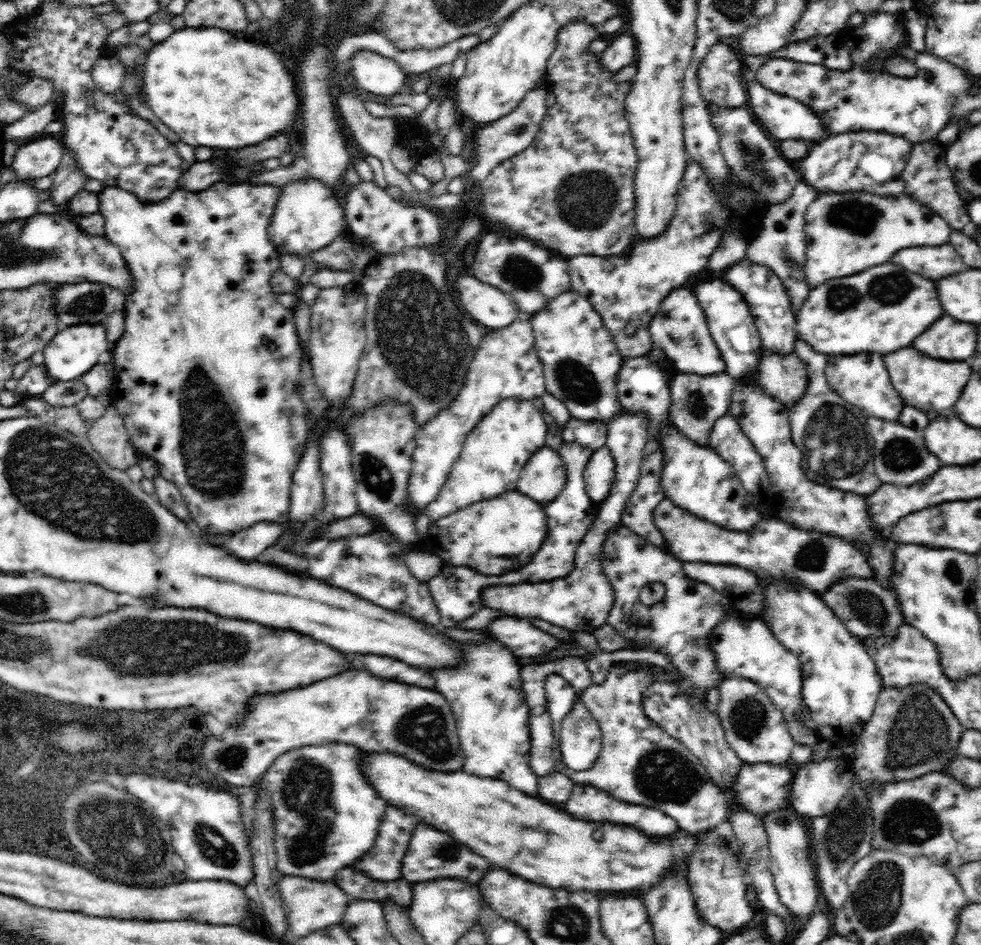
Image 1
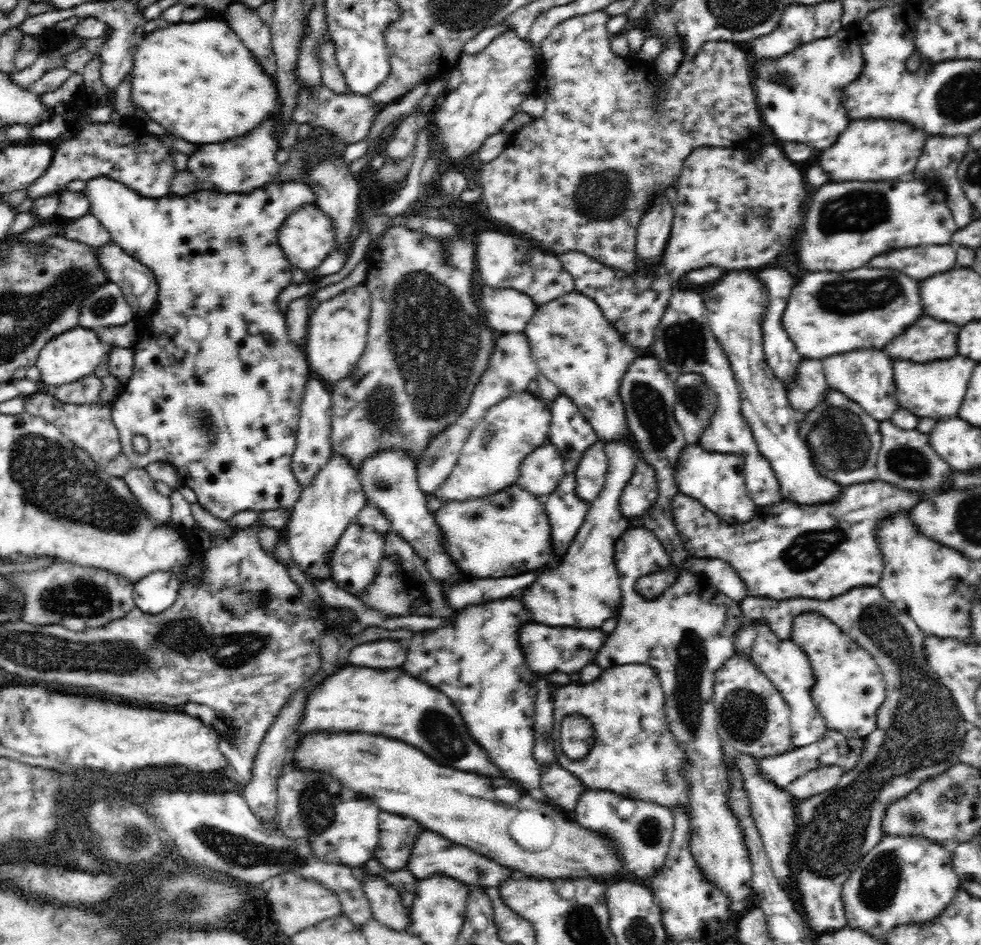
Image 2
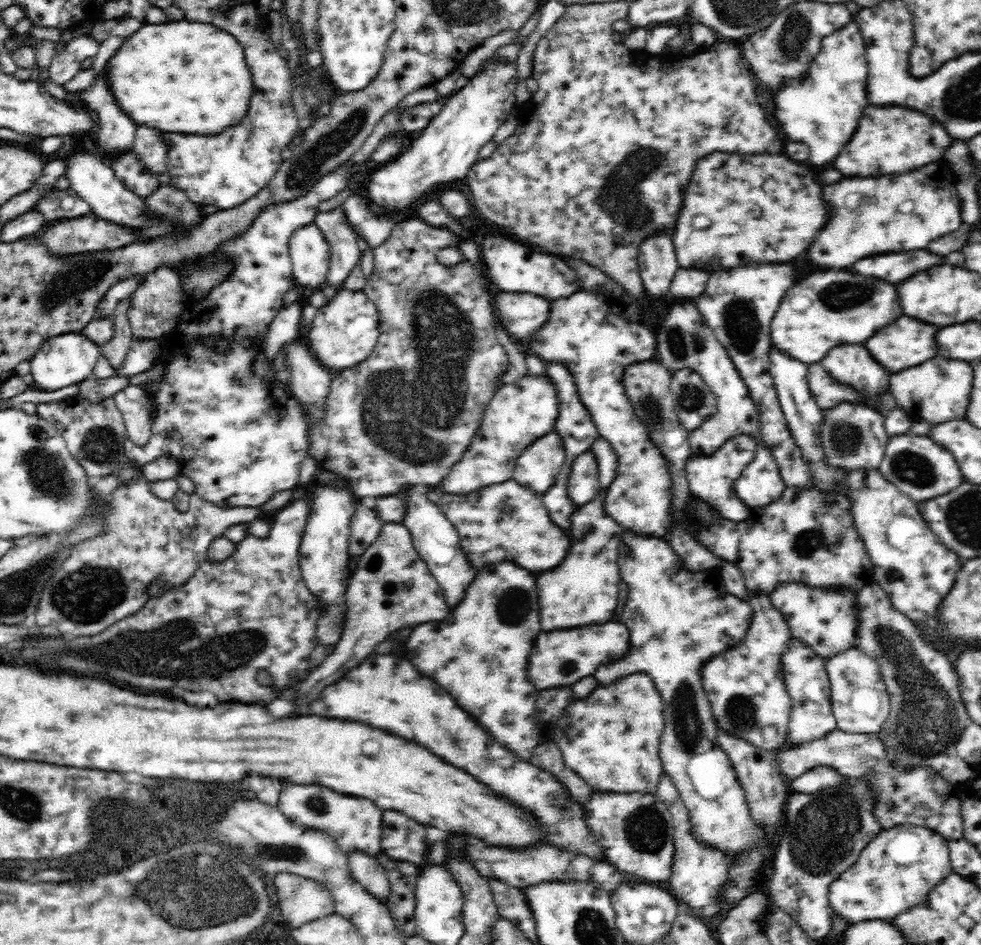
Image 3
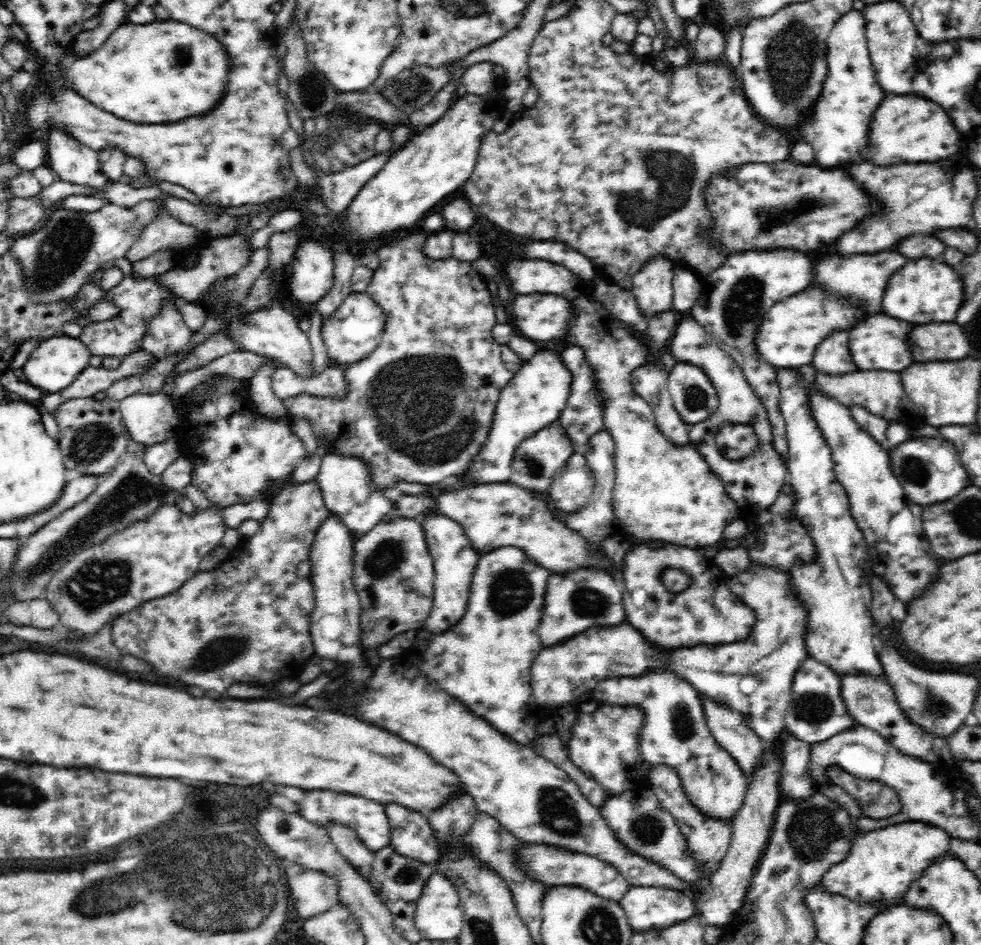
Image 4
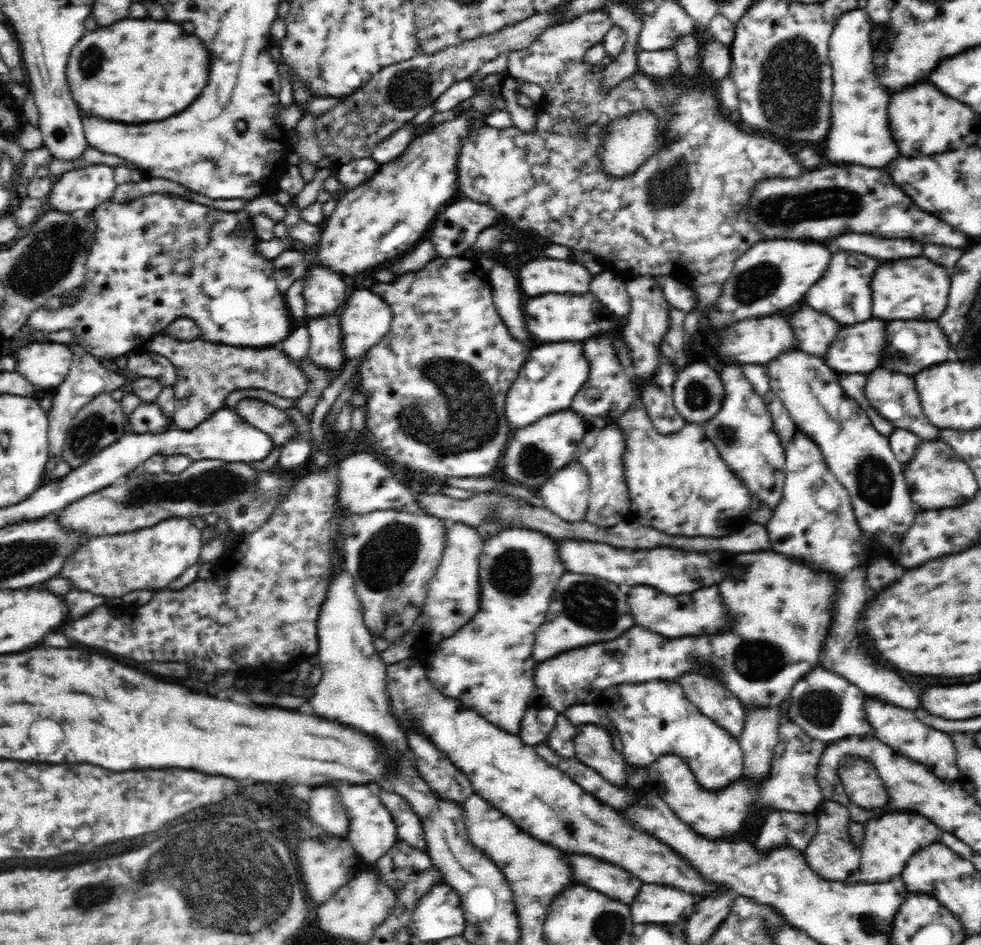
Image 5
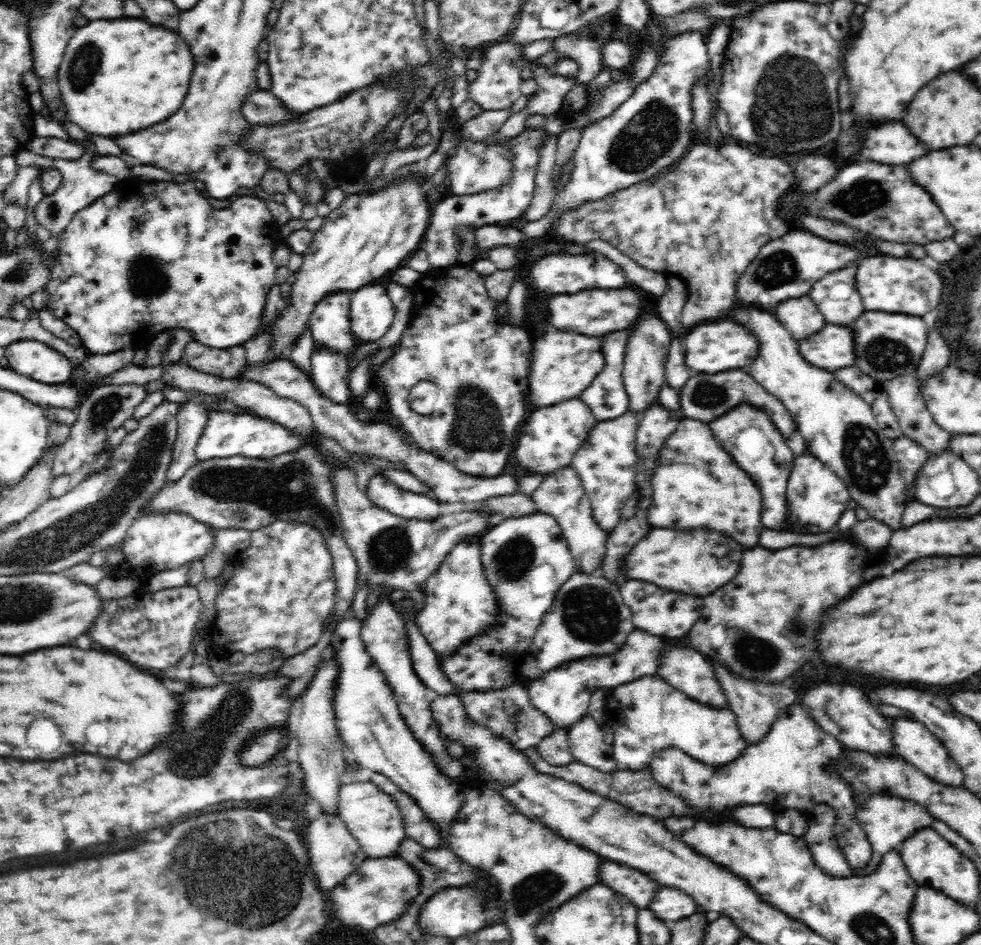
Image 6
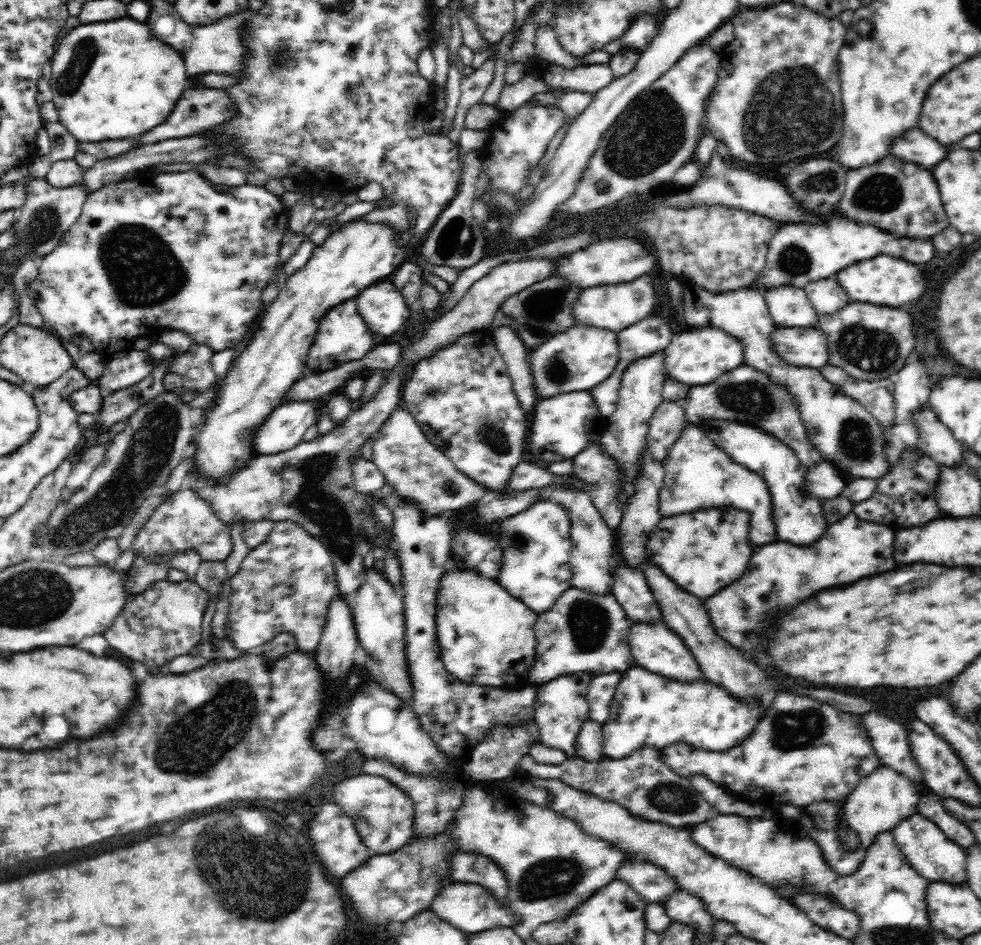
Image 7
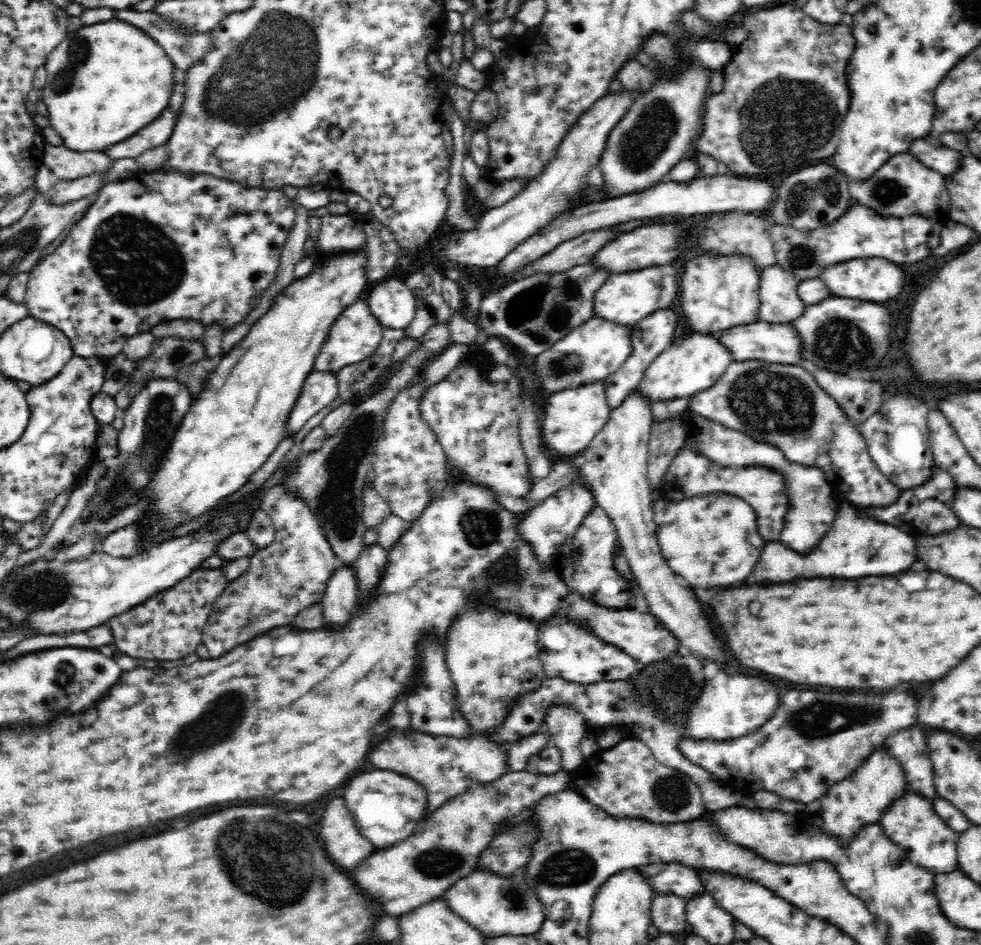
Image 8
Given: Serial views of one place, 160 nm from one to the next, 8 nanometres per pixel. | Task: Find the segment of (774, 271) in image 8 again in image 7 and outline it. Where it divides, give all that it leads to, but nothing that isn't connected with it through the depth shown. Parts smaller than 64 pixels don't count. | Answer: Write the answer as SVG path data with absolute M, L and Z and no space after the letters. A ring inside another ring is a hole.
M781 286L767 290L763 295L769 315L778 327L803 329L819 325L819 314L805 289Z

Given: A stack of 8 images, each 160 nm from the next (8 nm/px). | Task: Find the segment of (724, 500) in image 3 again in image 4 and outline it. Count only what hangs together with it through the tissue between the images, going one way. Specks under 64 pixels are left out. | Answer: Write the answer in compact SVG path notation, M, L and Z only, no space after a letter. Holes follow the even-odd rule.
M722 425L716 445L720 455L729 462L750 458L758 450L759 440L751 426Z

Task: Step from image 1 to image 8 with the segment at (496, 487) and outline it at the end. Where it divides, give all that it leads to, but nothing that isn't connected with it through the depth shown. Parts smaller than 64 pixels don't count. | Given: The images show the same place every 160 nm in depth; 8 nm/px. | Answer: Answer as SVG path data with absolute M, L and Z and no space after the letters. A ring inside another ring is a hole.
M600 317L571 330L562 340L555 342L534 358L535 375L544 389L557 393L586 383L605 381L630 356L630 327L606 321Z

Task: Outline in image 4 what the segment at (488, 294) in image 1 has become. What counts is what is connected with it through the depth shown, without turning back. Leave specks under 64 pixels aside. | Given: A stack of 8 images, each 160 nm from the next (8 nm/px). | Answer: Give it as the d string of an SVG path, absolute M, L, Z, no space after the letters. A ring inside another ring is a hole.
M553 294L516 296L511 300L509 322L515 333L531 340L550 342L566 334L568 320L572 318L570 301Z

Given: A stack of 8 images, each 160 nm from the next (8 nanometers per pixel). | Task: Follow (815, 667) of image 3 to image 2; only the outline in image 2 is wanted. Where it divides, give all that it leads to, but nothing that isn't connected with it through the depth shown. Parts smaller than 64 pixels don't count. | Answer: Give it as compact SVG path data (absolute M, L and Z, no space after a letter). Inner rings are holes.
M747 620L734 632L734 654L736 653L746 655L752 661L752 665L758 667L760 672L772 681L774 689L780 693L780 697L790 708L791 741L795 747L812 744L828 735L824 718L810 697L810 690L814 686L814 671L810 667L806 653L794 641L778 638L764 620Z

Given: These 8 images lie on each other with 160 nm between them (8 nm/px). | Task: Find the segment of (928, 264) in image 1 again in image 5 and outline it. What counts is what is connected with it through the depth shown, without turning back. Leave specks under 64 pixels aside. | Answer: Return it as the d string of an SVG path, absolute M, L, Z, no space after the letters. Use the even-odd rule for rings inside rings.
M834 249L826 272L818 278L810 290L807 290L803 302L814 310L831 316L846 327L864 322L873 316L870 282L872 282L874 270L878 266L880 266L880 260L876 260L876 258Z

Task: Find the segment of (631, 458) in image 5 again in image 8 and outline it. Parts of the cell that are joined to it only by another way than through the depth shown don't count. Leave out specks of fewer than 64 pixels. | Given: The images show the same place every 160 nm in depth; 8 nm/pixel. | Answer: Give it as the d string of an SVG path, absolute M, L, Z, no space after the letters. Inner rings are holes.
M685 446L676 454L660 486L667 502L682 502L688 498L702 498L710 494L728 494L742 498L756 512L758 533L768 540L778 540L787 512L786 483L782 474L762 467L719 466L702 455L699 448Z

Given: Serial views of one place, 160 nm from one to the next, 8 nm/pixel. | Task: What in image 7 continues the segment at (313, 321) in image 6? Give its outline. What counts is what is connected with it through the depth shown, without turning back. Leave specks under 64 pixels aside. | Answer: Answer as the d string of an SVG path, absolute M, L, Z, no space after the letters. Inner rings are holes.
M346 300L326 312L318 322L318 330L314 334L314 344L308 350L303 374L306 377L318 375L325 370L344 365L345 362L357 361L364 358L377 343L376 334L366 327L362 315L358 313L356 301Z

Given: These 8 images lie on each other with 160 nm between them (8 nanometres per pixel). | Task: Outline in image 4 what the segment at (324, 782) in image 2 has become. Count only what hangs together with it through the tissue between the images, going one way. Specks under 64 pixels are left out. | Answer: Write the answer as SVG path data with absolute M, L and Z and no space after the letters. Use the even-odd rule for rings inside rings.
M310 790L302 800L296 802L296 813L308 822L326 828L330 823L346 825L358 835L358 838L372 851L376 852L390 844L390 825L385 813L385 806L352 794L336 794L328 790Z

